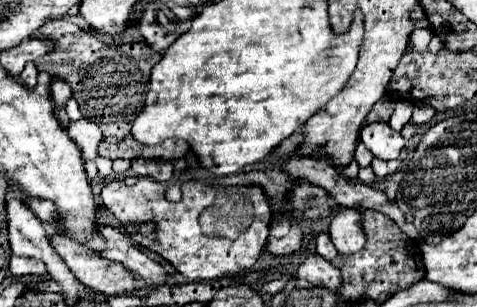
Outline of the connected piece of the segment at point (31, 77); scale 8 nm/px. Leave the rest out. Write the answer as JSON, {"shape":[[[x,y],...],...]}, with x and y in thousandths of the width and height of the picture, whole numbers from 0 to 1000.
{"shape":[[[57,202],[52,208],[52,228],[40,241],[40,261],[44,261],[48,280],[69,287],[78,274],[78,241],[82,241],[82,228],[73,221],[73,208],[69,202]]]}

